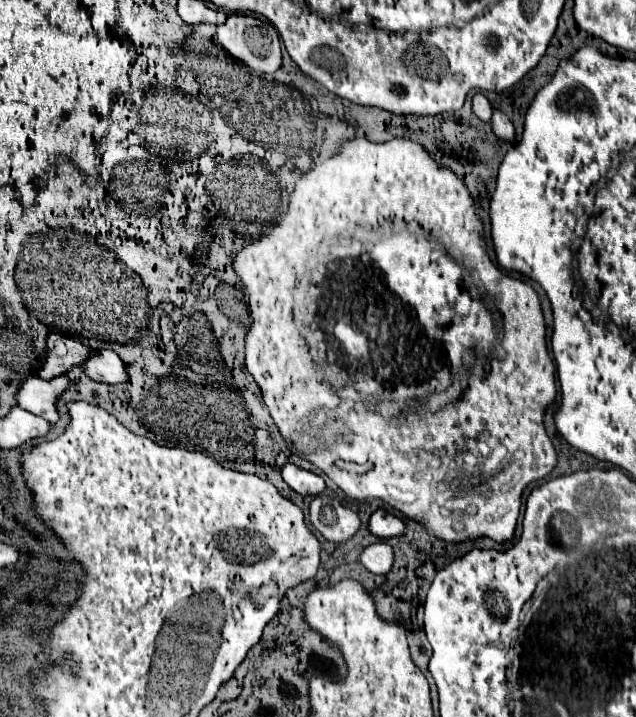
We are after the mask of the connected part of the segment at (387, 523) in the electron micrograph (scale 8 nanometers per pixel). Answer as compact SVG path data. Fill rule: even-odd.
M376 509L370 517L370 533L374 533L380 539L390 539L394 535L400 535L406 531L406 521L402 517L396 517L388 513L386 509Z

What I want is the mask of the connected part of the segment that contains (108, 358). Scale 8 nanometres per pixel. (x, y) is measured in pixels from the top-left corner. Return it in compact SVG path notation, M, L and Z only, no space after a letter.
M104 349L98 355L92 357L92 361L88 361L84 365L86 375L94 381L102 381L102 383L124 383L128 381L128 371L124 361L118 357L118 353Z

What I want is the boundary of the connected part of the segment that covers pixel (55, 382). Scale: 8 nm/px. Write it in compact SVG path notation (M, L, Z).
M32 375L32 377L24 379L24 385L20 387L18 405L22 409L28 409L28 411L48 419L50 423L56 423L60 419L56 401L70 387L70 383L72 383L72 379L68 375L60 375L50 381L42 379L38 375Z

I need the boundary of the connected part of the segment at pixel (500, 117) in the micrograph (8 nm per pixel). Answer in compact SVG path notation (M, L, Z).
M496 109L494 115L492 115L492 119L490 119L490 125L492 125L492 131L494 131L494 135L496 135L498 139L510 141L510 139L514 137L514 125L512 125L512 121L508 119L506 113L502 113L502 111Z

